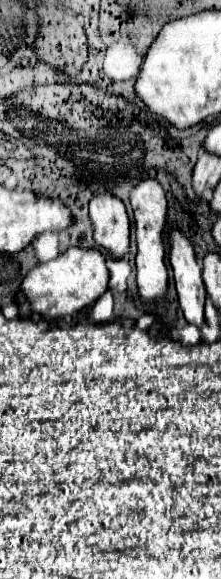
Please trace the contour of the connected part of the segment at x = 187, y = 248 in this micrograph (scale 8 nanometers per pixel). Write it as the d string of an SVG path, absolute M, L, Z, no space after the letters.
M172 227L168 233L170 251L168 261L174 273L174 283L180 299L180 307L188 323L196 323L198 327L204 325L204 281L202 281L202 267L196 257L196 251L190 239L184 235L180 227Z

